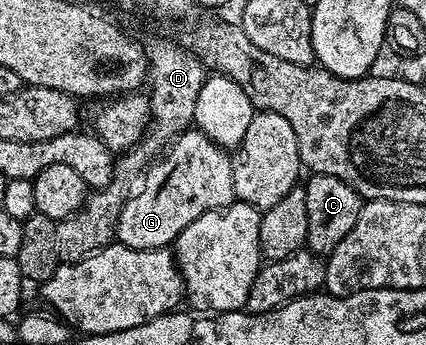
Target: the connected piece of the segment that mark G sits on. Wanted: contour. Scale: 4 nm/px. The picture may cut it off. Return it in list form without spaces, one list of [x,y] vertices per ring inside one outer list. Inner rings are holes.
[[[191,127],[180,133],[143,174],[141,184],[132,192],[117,219],[115,235],[118,244],[130,249],[165,249],[174,246],[181,231],[193,219],[205,215],[205,211],[231,205],[235,200],[228,150]]]

